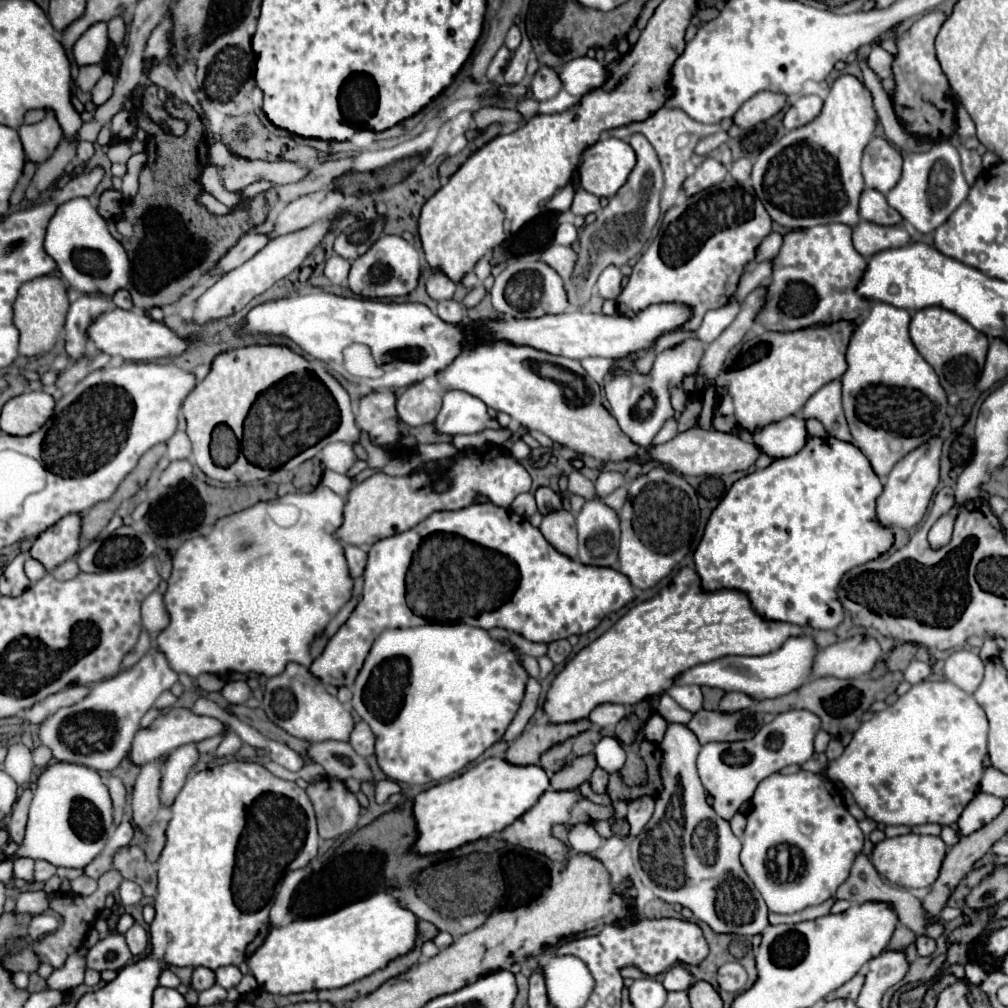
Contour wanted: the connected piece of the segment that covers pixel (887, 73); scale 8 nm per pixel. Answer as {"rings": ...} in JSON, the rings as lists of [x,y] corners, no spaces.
{"rings":[[[882,46],[872,48],[872,52],[866,58],[868,68],[872,68],[872,72],[876,72],[876,76],[880,76],[880,82],[884,84],[884,92],[888,92],[888,98],[892,100],[892,92],[896,90],[896,80],[892,76],[892,54],[888,54]]]}

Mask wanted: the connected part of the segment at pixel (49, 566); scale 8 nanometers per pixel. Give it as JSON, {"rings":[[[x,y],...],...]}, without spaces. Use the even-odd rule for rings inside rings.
{"rings":[[[68,514],[36,538],[30,556],[50,572],[66,562],[66,558],[72,558],[80,544],[80,516]]]}

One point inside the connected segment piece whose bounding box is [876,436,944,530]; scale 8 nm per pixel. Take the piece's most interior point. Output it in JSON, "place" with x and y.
{"place":[909,488]}

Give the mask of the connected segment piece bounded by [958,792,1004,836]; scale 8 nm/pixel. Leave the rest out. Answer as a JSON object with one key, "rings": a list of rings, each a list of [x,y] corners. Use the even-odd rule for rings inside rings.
{"rings":[[[978,792],[974,796],[974,800],[964,808],[964,812],[958,820],[962,836],[968,836],[968,834],[980,830],[984,824],[994,820],[1002,812],[1002,808],[1004,808],[1004,800],[1000,800],[998,796]]]}

